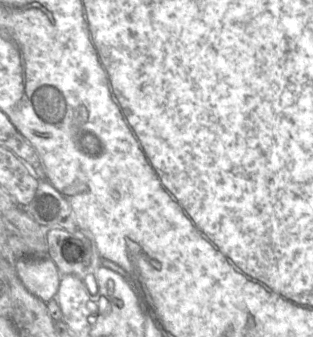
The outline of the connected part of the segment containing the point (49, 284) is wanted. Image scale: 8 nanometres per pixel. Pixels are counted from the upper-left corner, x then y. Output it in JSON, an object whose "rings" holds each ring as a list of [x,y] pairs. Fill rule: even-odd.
{"rings":[[[20,258],[16,260],[17,275],[33,295],[48,302],[58,292],[61,274],[51,258]]]}

